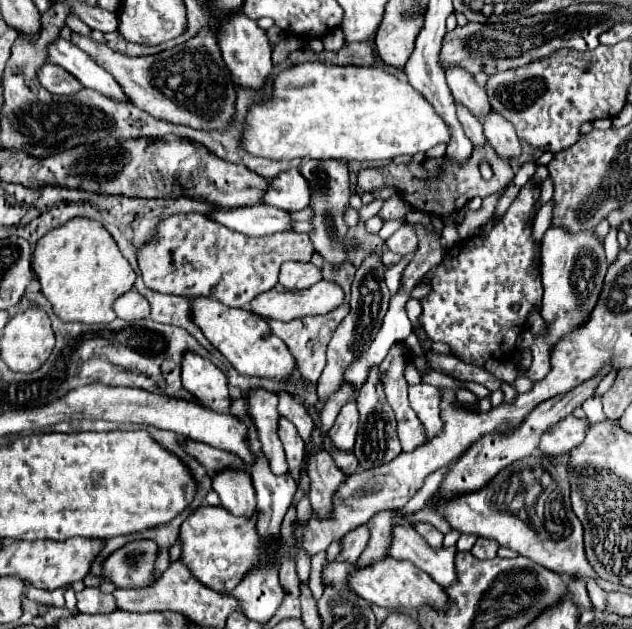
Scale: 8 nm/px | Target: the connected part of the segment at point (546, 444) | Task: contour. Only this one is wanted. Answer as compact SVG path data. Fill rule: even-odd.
M567 415L559 423L555 423L549 431L543 433L541 443L539 443L539 451L547 457L565 455L573 447L583 443L585 429L587 429L585 419L577 419L573 415Z

